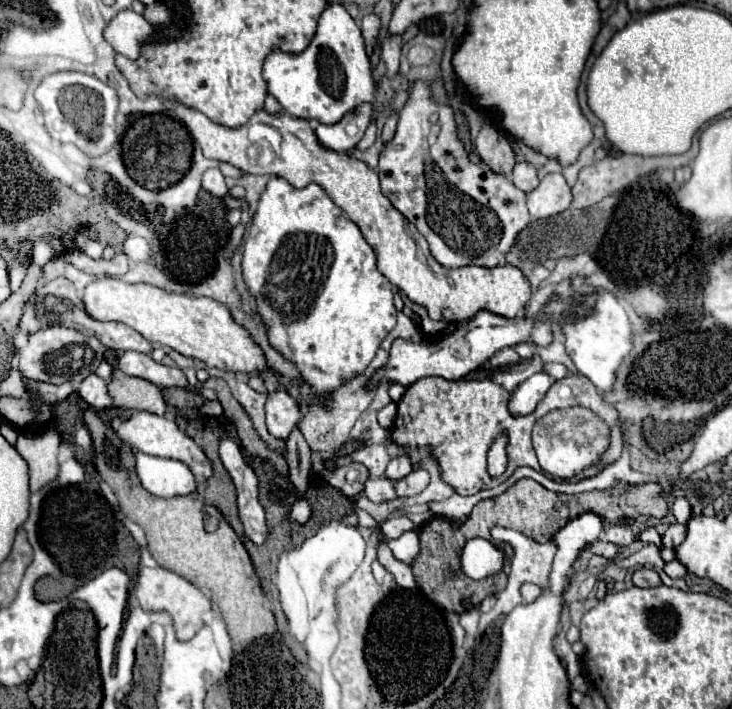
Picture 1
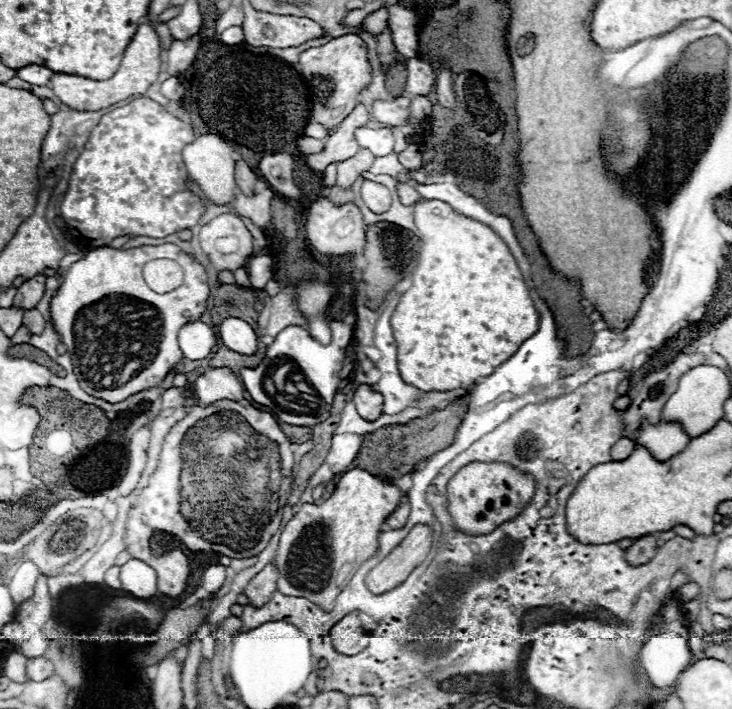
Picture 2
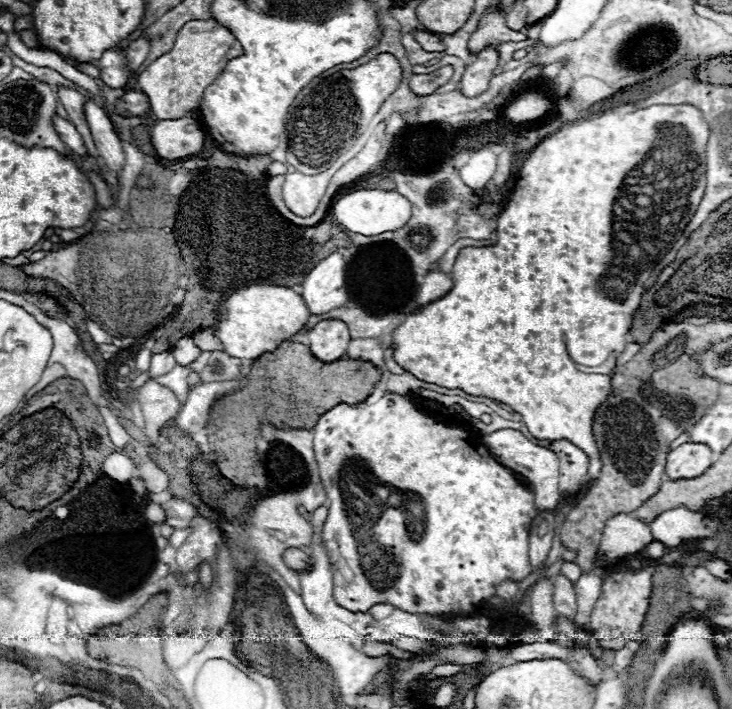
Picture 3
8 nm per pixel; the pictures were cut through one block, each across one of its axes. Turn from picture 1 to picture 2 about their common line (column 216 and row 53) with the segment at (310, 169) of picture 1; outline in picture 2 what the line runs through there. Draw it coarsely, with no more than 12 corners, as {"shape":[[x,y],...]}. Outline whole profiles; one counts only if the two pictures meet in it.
{"shape":[[142,24],[118,72],[102,82],[54,72],[50,88],[74,110],[144,94],[162,72],[156,24]]}

